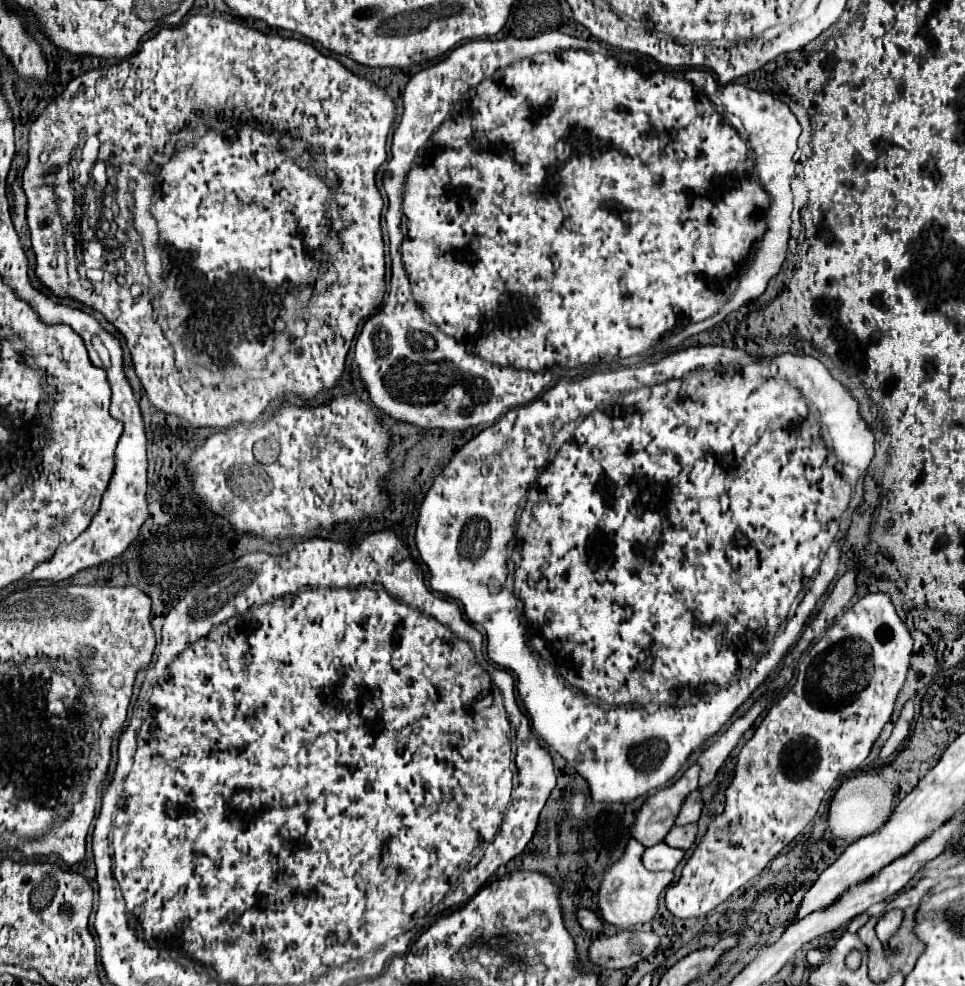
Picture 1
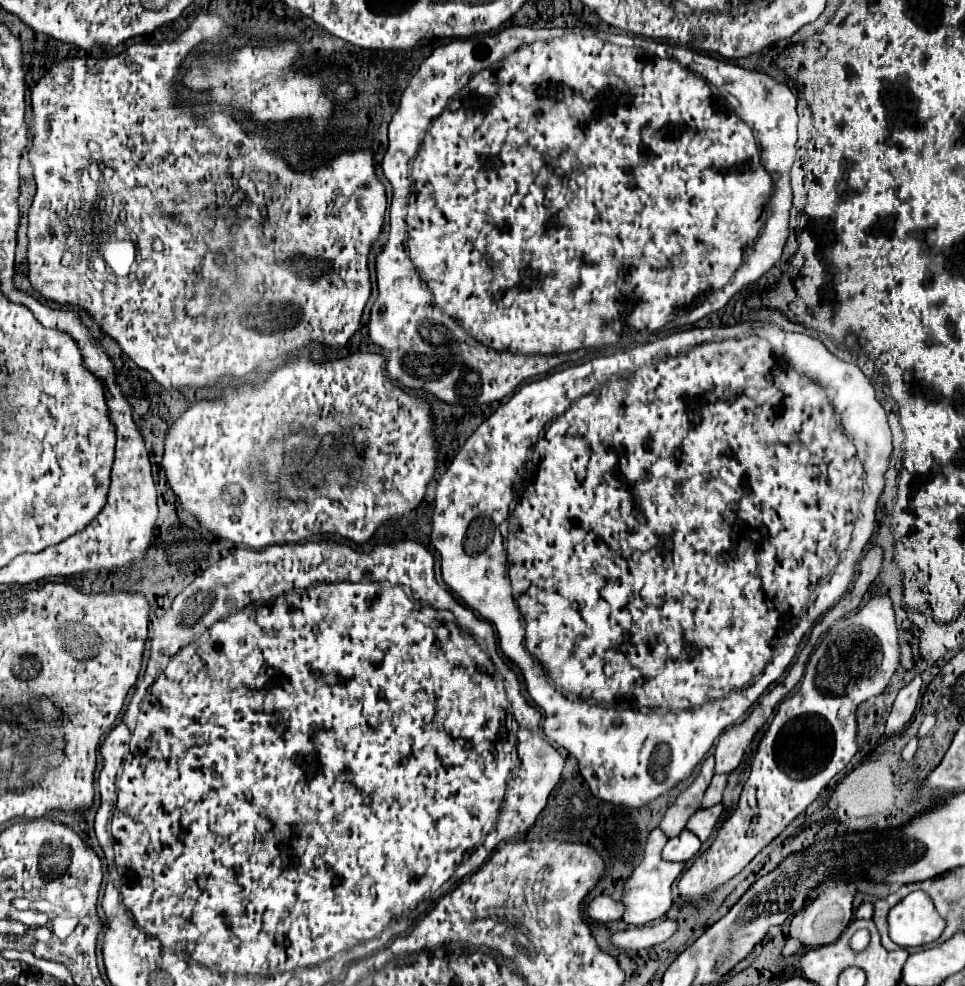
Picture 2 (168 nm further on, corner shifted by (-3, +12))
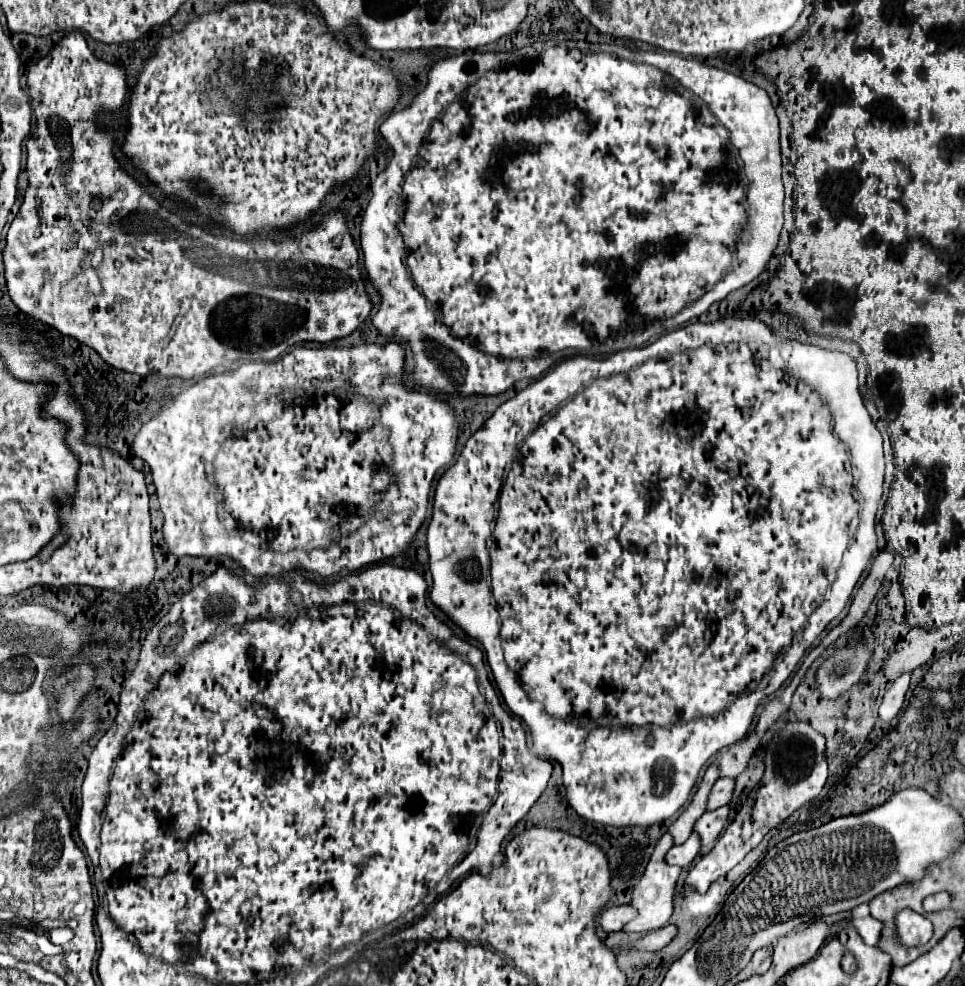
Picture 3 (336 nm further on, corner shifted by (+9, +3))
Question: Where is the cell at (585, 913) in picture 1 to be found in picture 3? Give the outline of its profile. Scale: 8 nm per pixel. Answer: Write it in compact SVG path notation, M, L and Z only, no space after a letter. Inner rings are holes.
M625 904L625 906L605 908L601 912L601 916L599 916L599 922L601 922L601 926L603 926L605 932L619 932L635 916L637 916L637 910L633 906L629 906L629 904Z

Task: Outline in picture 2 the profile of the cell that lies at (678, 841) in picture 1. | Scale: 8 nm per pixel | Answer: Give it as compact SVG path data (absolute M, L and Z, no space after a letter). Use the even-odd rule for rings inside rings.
M713 805L713 807L709 807L709 809L699 809L699 811L693 813L691 819L687 821L687 829L689 829L691 833L695 833L695 835L701 839L701 843L705 843L705 841L709 839L711 831L713 831L715 823L719 821L721 813L723 813L723 805Z

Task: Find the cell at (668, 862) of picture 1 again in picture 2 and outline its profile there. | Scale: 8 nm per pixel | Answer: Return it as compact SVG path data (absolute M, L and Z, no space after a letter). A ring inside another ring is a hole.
M683 831L681 835L667 841L661 857L665 861L689 861L693 855L697 855L699 849L701 841L697 839L697 835L693 835L691 831Z

